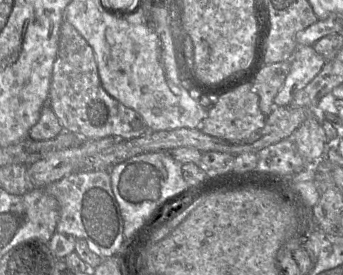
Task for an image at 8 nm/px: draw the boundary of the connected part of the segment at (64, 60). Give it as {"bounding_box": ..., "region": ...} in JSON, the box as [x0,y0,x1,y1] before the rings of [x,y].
{"bounding_box":[48,22,150,140],"region":[[[68,22],[60,27],[59,46],[53,64],[48,105],[60,121],[64,131],[87,139],[114,136],[129,140],[150,131],[139,113],[110,96],[103,88],[95,55],[91,46]]]}

